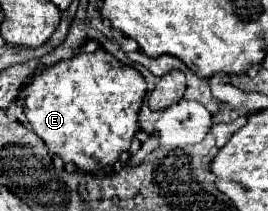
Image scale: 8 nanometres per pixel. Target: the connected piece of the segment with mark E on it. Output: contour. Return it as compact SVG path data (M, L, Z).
M99 49L95 53L79 53L73 61L59 61L57 65L43 69L37 77L29 81L29 85L21 91L23 111L31 129L43 143L49 147L53 155L59 155L63 161L71 161L77 169L95 173L99 169L111 167L119 161L123 151L129 151L135 133L139 131L137 115L147 91L147 83L141 73L133 67L125 67L111 53Z

